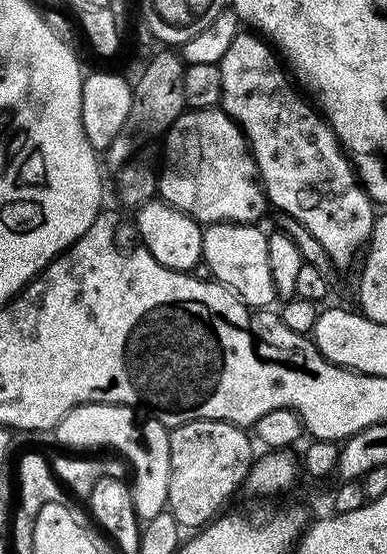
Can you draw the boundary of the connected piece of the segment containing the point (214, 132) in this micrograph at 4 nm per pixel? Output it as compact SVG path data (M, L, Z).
M223 109L188 110L168 129L162 145L162 169L160 171L159 197L174 208L186 212L201 224L213 222L251 222L259 223L264 209L270 203L260 176L256 172L256 162L248 146L244 133L229 114Z

